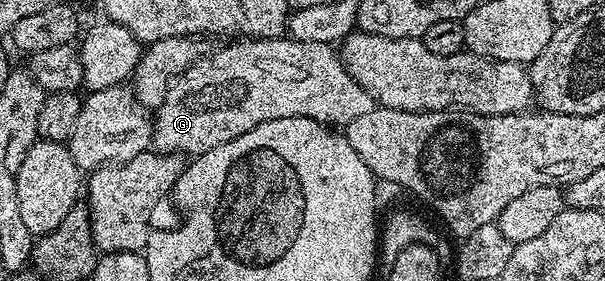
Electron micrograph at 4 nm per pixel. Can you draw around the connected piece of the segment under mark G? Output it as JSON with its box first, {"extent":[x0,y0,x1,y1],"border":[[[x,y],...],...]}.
{"extent":[153,39,374,157],"border":[[[247,39],[230,43],[218,52],[207,53],[192,63],[187,71],[167,86],[164,101],[156,108],[153,120],[153,150],[163,156],[197,157],[216,145],[224,145],[256,125],[280,117],[308,117],[323,125],[345,125],[364,117],[374,108],[374,98],[354,80],[342,63],[341,54],[331,44],[280,39]]]}

